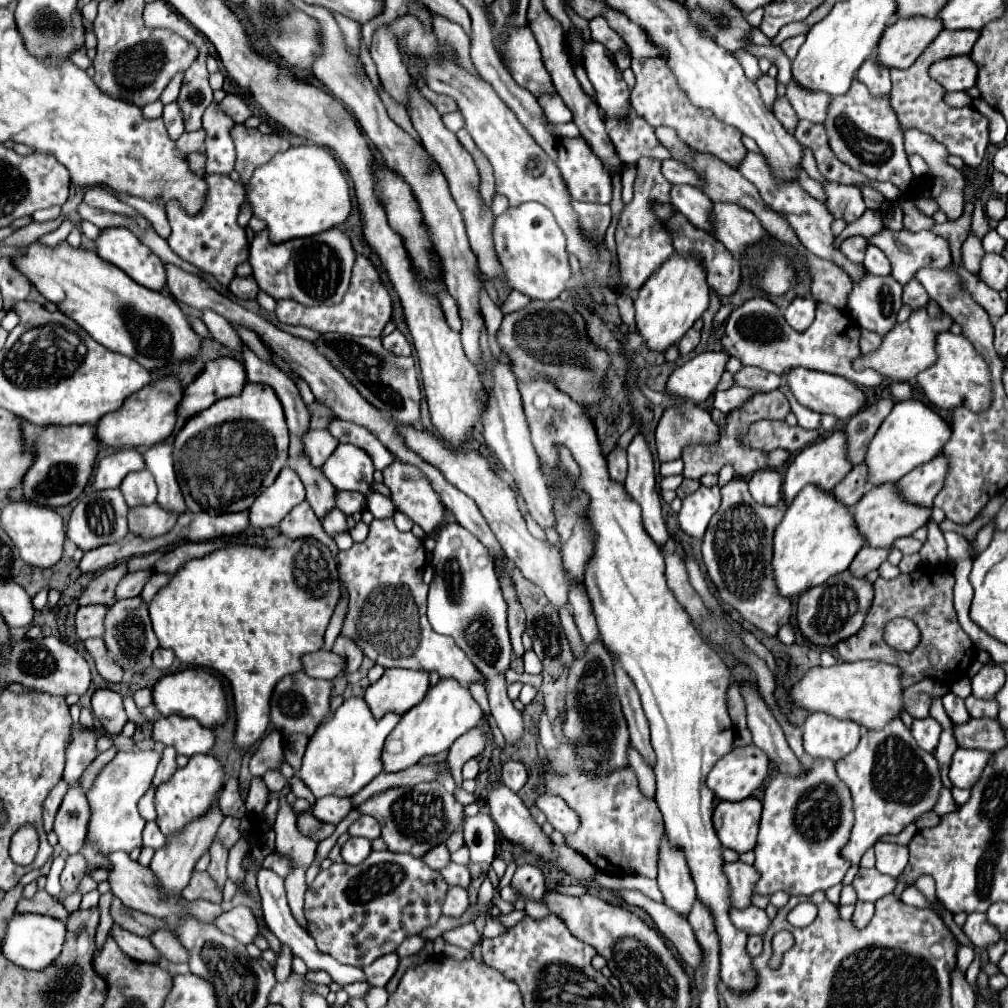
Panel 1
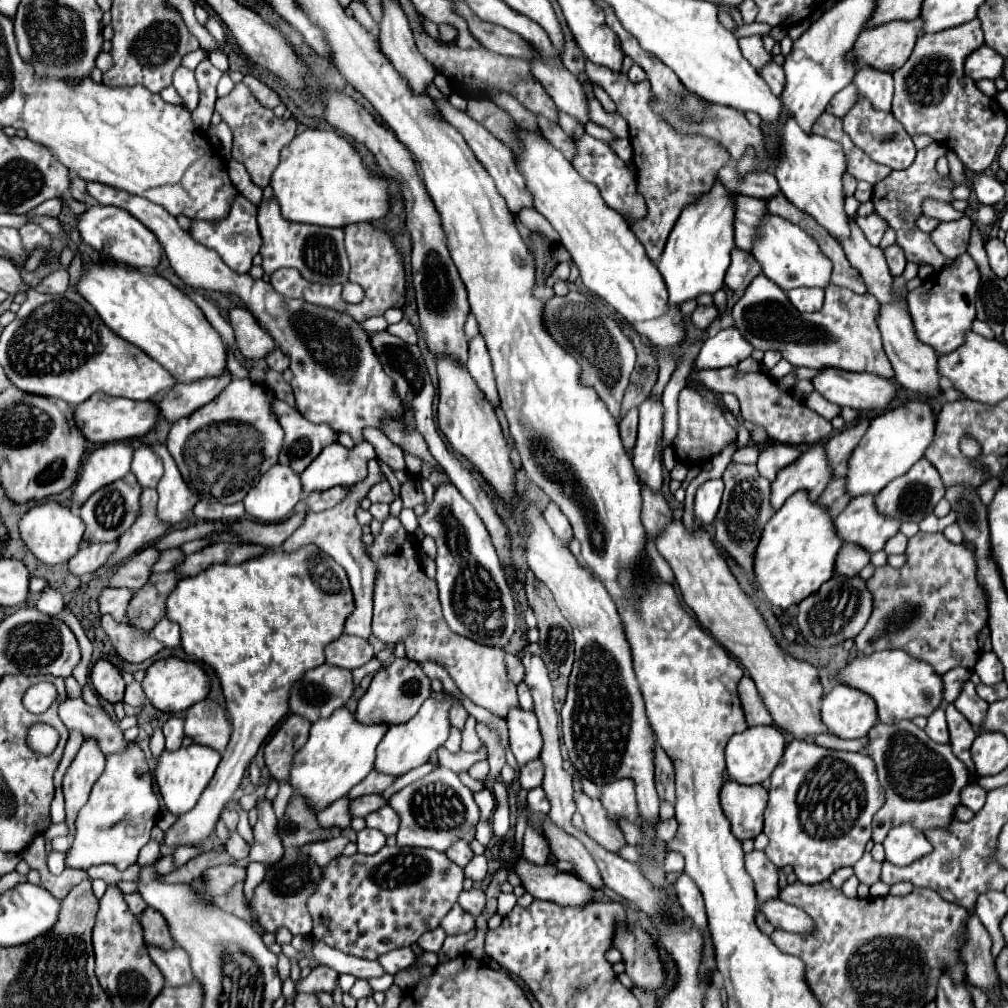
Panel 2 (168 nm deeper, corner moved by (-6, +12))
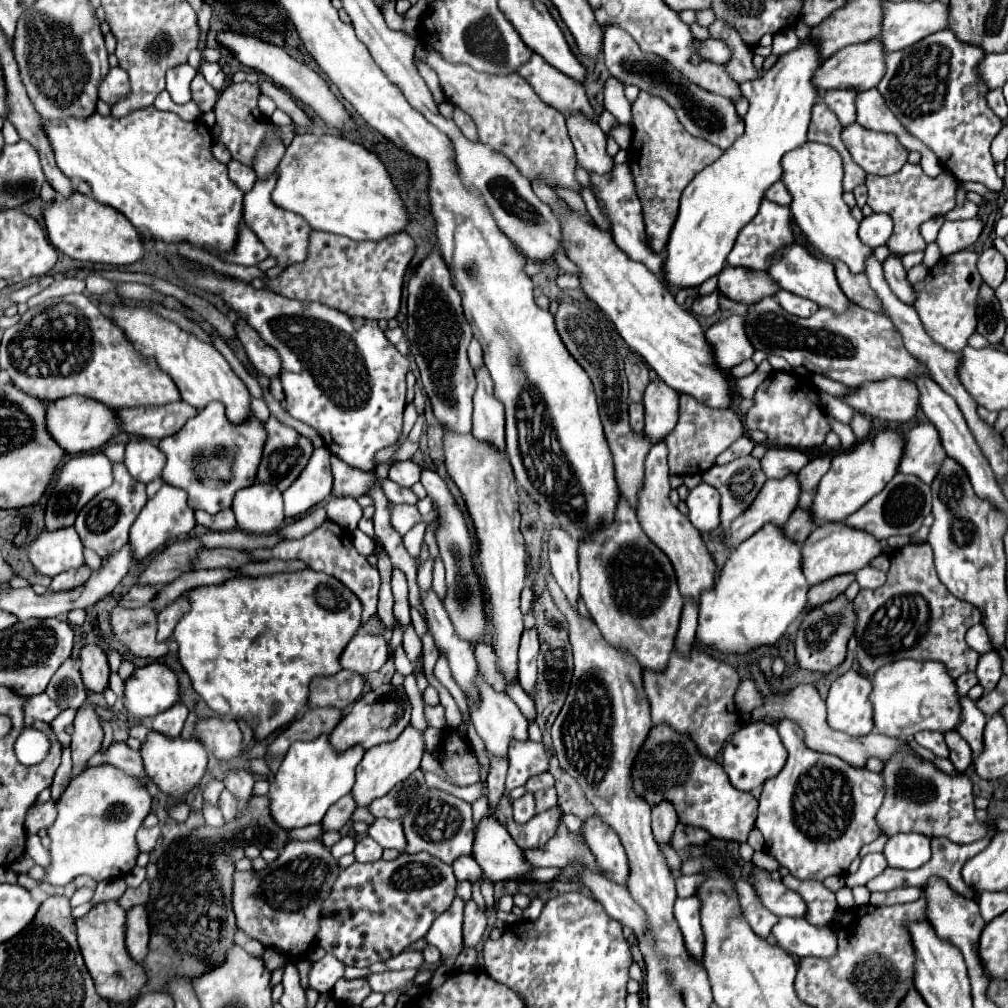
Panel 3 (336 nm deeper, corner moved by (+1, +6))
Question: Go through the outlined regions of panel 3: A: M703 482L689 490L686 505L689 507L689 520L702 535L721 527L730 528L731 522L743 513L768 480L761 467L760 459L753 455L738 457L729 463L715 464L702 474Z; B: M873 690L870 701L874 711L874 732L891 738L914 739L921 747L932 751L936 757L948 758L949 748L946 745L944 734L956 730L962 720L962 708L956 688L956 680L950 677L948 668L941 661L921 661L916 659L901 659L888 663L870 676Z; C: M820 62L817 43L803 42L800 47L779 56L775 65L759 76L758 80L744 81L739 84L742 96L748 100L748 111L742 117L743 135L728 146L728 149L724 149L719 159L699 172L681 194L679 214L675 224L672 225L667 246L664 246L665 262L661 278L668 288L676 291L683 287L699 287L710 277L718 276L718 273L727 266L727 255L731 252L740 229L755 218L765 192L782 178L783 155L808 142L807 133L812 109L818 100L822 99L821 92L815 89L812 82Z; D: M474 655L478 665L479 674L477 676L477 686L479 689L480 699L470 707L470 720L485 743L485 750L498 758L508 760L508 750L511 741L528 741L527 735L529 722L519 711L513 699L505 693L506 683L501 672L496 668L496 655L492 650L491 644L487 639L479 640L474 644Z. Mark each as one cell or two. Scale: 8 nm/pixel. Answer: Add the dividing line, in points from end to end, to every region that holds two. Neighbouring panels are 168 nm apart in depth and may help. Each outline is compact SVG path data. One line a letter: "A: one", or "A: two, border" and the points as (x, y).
A: two, border (703, 482), (711, 484), (718, 490), (720, 526)
B: two, border (943, 734), (937, 730), (920, 730), (911, 738)
C: one
D: two, border (479, 672), (496, 691), (504, 692)

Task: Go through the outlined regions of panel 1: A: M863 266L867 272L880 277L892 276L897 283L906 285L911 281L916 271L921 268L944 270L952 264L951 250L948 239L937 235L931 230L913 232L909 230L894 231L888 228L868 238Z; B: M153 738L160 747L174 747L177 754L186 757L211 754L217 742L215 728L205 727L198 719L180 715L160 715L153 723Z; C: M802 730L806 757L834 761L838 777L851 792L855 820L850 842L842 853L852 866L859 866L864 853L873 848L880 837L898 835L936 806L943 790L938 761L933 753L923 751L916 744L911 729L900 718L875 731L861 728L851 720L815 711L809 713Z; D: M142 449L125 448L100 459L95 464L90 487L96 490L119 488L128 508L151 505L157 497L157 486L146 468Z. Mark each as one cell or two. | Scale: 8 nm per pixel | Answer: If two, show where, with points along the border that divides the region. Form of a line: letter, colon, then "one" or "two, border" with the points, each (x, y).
A: two, border (869, 244), (877, 246), (888, 259), (891, 275)
B: one
C: two, border (861, 728), (859, 741), (855, 747), (834, 761)
D: two, border (145, 467), (140, 470), (131, 471), (122, 480), (119, 487)

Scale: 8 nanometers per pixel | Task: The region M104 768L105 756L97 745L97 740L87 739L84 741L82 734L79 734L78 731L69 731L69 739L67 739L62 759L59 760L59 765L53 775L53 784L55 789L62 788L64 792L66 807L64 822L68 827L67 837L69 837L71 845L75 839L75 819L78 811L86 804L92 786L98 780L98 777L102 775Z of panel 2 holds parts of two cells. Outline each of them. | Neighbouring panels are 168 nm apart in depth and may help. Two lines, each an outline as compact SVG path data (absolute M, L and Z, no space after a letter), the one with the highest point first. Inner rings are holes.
M69 731L69 739L67 739L62 759L59 760L59 765L53 775L55 789L62 787L64 776L68 772L70 764L74 762L75 755L78 754L82 742L84 742L82 734L79 734L78 731Z
M87 739L82 742L74 762L70 764L64 776L62 791L66 807L65 821L68 827L70 844L75 839L75 819L81 807L86 804L92 786L105 768L105 756L97 745L97 740Z

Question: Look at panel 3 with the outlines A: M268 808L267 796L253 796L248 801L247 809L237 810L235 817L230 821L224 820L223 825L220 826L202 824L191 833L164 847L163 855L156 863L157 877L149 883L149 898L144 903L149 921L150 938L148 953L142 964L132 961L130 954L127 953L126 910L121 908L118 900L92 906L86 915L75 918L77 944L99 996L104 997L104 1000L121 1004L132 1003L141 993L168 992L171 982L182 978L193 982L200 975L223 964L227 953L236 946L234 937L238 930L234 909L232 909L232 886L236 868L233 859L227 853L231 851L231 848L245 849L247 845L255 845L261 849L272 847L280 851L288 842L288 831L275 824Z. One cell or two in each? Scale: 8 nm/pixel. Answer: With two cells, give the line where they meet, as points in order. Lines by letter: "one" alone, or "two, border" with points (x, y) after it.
A: two, border (142, 964), (145, 983), (142, 986), (141, 992)

